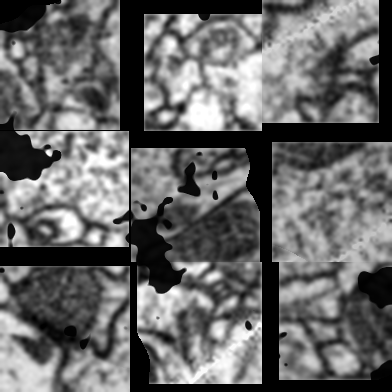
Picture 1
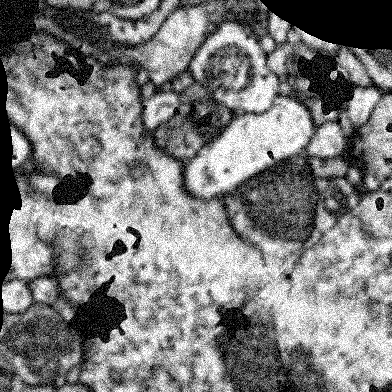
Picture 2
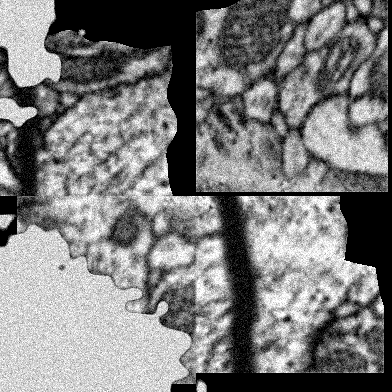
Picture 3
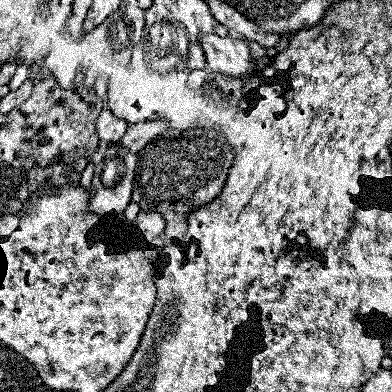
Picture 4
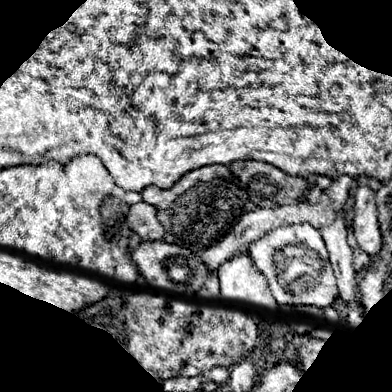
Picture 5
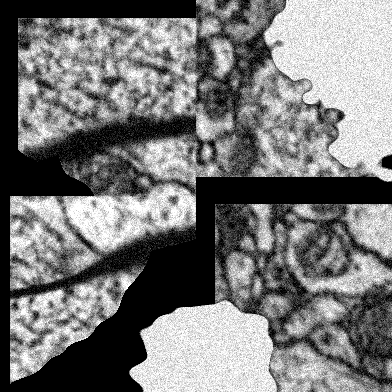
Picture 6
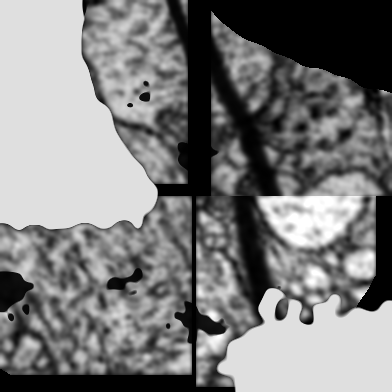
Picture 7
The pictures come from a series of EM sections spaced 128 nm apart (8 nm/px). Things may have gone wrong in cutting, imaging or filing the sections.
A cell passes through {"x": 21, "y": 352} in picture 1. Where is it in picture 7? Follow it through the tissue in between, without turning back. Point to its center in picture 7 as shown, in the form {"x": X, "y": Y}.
{"x": 309, "y": 202}

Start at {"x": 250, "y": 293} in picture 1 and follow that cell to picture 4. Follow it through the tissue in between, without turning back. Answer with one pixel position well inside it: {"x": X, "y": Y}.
{"x": 229, "y": 57}

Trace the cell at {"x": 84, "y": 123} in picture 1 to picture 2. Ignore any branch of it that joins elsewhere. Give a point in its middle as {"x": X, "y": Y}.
{"x": 360, "y": 102}

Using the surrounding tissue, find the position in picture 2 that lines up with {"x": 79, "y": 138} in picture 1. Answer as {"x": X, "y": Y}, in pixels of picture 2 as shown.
{"x": 388, "y": 287}

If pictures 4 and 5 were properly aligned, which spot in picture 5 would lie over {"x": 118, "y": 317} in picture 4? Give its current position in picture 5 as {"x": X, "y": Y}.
{"x": 36, "y": 193}

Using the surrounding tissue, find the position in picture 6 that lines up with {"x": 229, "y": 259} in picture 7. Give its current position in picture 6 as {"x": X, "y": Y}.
{"x": 311, "y": 348}

